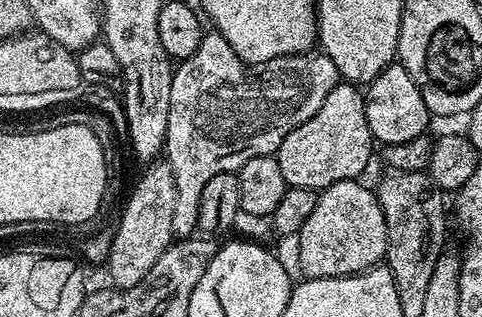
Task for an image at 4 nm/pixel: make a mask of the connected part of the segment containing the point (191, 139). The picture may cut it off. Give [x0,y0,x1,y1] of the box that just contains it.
[164,31,340,239]

